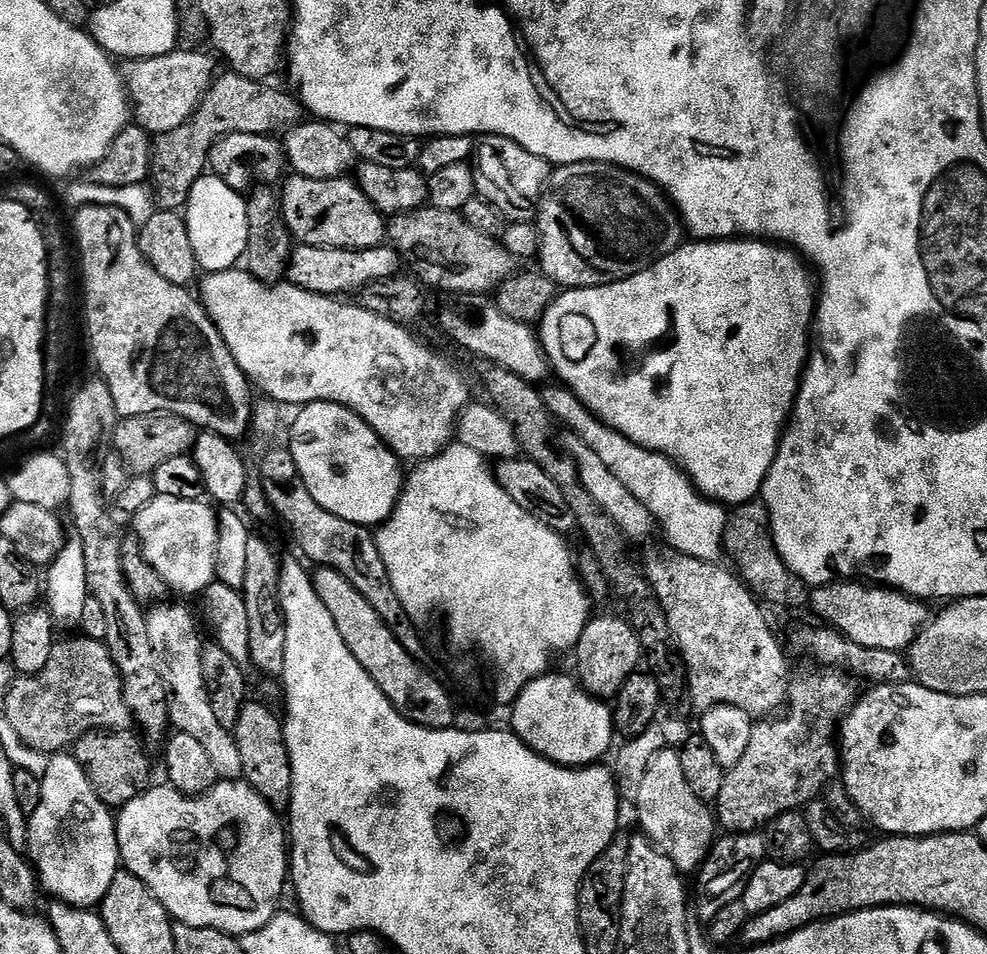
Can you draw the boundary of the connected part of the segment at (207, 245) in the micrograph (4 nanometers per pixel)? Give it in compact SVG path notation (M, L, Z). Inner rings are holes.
M205 174L194 182L188 202L182 209L186 226L190 230L190 246L194 246L194 258L205 273L231 272L236 263L244 260L246 242L250 238L250 221L246 218L247 199L236 192L222 178Z

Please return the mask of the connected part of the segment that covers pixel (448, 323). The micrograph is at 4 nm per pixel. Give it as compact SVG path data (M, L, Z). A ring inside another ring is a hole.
M464 294L459 297L460 300L457 302L456 305L453 306L453 308L448 308L445 310L444 313L440 316L440 328L442 331L445 332L446 335L449 336L450 339L453 340L454 343L457 344L460 348L465 348L468 352L473 352L474 355L476 355L476 358L479 358L480 360L489 360L490 362L494 362L498 366L502 366L506 370L510 370L514 374L518 374L523 378L523 380L528 380L529 383L533 385L539 385L541 382L539 380L544 380L547 378L547 376L550 376L550 369L548 366L548 359L546 358L546 354L544 353L544 347L540 344L540 337L537 335L535 331L529 325L523 324L522 322L518 322L514 318L506 318L506 314L502 314L502 310L498 310L496 304L488 298L485 298L483 295L480 294Z

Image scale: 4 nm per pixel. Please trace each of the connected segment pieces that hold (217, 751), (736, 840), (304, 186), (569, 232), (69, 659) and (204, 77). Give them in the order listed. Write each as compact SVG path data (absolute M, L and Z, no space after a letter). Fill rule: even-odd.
M160 602L147 609L148 625L146 634L150 634L150 647L154 649L154 658L168 687L168 719L176 732L190 734L202 742L206 755L210 757L217 777L226 780L238 780L243 777L242 754L238 754L238 742L235 735L214 714L210 707L210 694L202 674L202 649L205 641L200 640L196 629L197 617L184 604Z
M759 831L737 832L724 834L715 841L714 847L708 853L707 860L699 869L694 888L694 915L700 922L706 922L722 910L722 906L737 903L743 897L748 879L759 865L764 863L768 856L768 847L764 836ZM721 839L721 840L720 840ZM700 876L700 877L699 877Z
M292 174L283 181L279 198L282 214L286 218L286 226L292 232L293 241L300 244L323 248L352 248L357 252L363 248L378 248L385 243L386 217L384 213L372 205L370 198L366 198L366 194L362 194L360 187L351 179L319 180Z
M587 160L581 164L561 164L548 177L544 192L540 195L540 203L536 205L534 223L540 233L538 261L539 271L548 276L561 289L570 288L597 288L603 284L613 284L619 280L630 278L642 270L646 270L657 260L669 256L674 249L679 248L686 236L686 229L671 200L661 192L657 184L651 184L644 176L637 172L628 172L625 168L617 168L615 164L595 164Z
M83 634L77 636L77 640L61 639L56 643L54 650L50 654L50 662L46 662L46 667L36 676L17 675L13 679L12 685L8 687L8 693L6 694L6 718L10 722L10 726L14 726L14 734L18 734L18 738L22 738L22 742L28 748L33 748L45 754L60 754L65 750L71 749L76 741L82 739L87 732L97 730L128 730L134 724L130 710L126 706L120 671L118 670L118 666L114 666L114 658L110 654L107 643L103 640L90 640Z
M177 50L165 56L130 60L123 65L124 86L130 97L130 108L139 127L149 134L178 130L196 113L218 67L204 50Z

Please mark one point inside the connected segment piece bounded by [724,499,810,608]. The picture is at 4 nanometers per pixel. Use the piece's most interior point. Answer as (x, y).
(748, 542)

